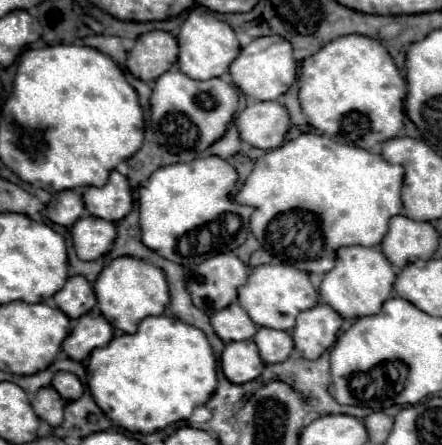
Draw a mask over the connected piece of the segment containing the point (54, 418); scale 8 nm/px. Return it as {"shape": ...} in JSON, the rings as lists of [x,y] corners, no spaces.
{"shape":[[[51,386],[41,388],[33,400],[31,406],[35,410],[35,414],[47,422],[49,426],[59,426],[61,418],[63,418],[63,408],[65,408],[65,400],[57,394],[57,390],[53,390]]]}

